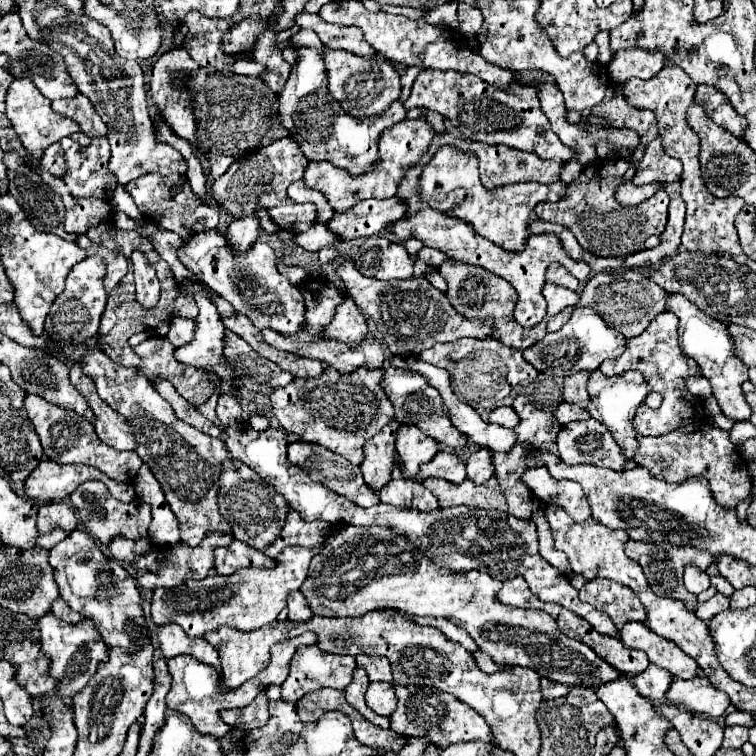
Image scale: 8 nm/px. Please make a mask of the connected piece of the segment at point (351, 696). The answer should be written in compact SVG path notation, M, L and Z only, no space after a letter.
M358 667L358 669L354 671L352 683L350 683L348 689L344 691L344 693L346 693L346 701L348 701L356 711L360 711L360 713L364 715L364 719L368 719L372 725L378 725L378 727L382 727L382 729L388 729L388 727L390 727L390 719L376 715L376 713L366 705L366 701L364 701L364 693L366 693L366 689L368 689L368 683L370 683L370 681L368 681L368 677L366 677L366 671Z

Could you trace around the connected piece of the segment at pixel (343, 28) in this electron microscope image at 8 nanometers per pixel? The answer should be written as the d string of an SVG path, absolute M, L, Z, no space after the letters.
M300 13L294 19L294 25L300 29L310 29L314 31L320 41L328 47L328 49L344 49L350 51L354 55L360 57L376 57L378 51L374 51L362 37L362 31L358 27L348 27L348 25L334 25L334 23L326 23L322 21L318 15L310 15L310 13Z

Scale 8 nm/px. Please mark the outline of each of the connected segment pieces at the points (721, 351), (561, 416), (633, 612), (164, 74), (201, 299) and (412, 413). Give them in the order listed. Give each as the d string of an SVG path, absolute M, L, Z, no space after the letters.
M668 293L668 307L666 309L672 311L680 319L680 327L678 327L680 347L688 357L692 357L698 363L702 375L710 381L712 395L716 397L722 413L734 421L750 419L750 407L748 407L744 393L740 389L740 385L748 379L748 367L734 355L734 343L728 335L726 325L704 315L694 303L688 303L688 299L684 295Z
M560 403L558 409L554 411L554 417L558 419L560 425L566 425L566 423L578 421L578 419L590 419L590 415L588 415L586 409L580 409L580 407L570 405L570 403Z
M592 579L588 581L582 589L580 589L580 599L584 599L586 603L590 603L592 607L596 607L598 611L606 613L614 623L616 623L616 629L622 629L624 623L628 621L646 621L646 611L642 607L642 603L638 601L638 597L634 595L632 589L628 589L626 585L620 585L616 581L610 581L610 579Z
M178 47L178 49L172 49L170 53L164 53L154 65L151 77L151 96L154 99L154 105L158 109L158 113L162 115L164 123L168 123L172 127L172 131L176 131L176 135L188 139L190 143L196 143L196 119L192 115L192 107L190 107L190 97L188 93L184 91L174 91L171 86L172 77L176 76L176 73L184 73L184 75L190 75L190 73L196 73L198 71L198 65L190 59L190 55Z
M182 281L178 283L178 289L182 295L188 295L196 301L200 313L196 317L196 335L190 343L182 345L176 349L176 359L184 365L194 365L194 367L200 367L200 369L208 369L208 371L216 371L218 375L222 375L222 379L228 379L230 375L228 373L222 373L226 371L224 369L224 361L222 361L222 347L224 347L224 325L220 325L220 317L218 317L218 311L216 311L216 305L212 303L212 291L208 285L200 283L200 281Z
M388 367L382 379L382 389L388 395L394 411L396 411L396 421L402 425L414 425L422 429L428 437L436 439L436 443L452 449L462 449L468 443L466 435L460 435L456 427L452 427L452 421L448 419L448 409L444 407L444 401L440 399L440 393L428 385L428 381L420 373L408 373L396 367Z

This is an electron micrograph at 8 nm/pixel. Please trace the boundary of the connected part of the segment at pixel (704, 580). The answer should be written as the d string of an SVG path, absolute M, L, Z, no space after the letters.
M686 565L686 571L684 571L684 585L686 585L686 589L688 589L690 593L698 595L698 593L702 593L702 591L706 591L706 589L709 588L710 577L708 577L704 571L696 569L694 565Z

